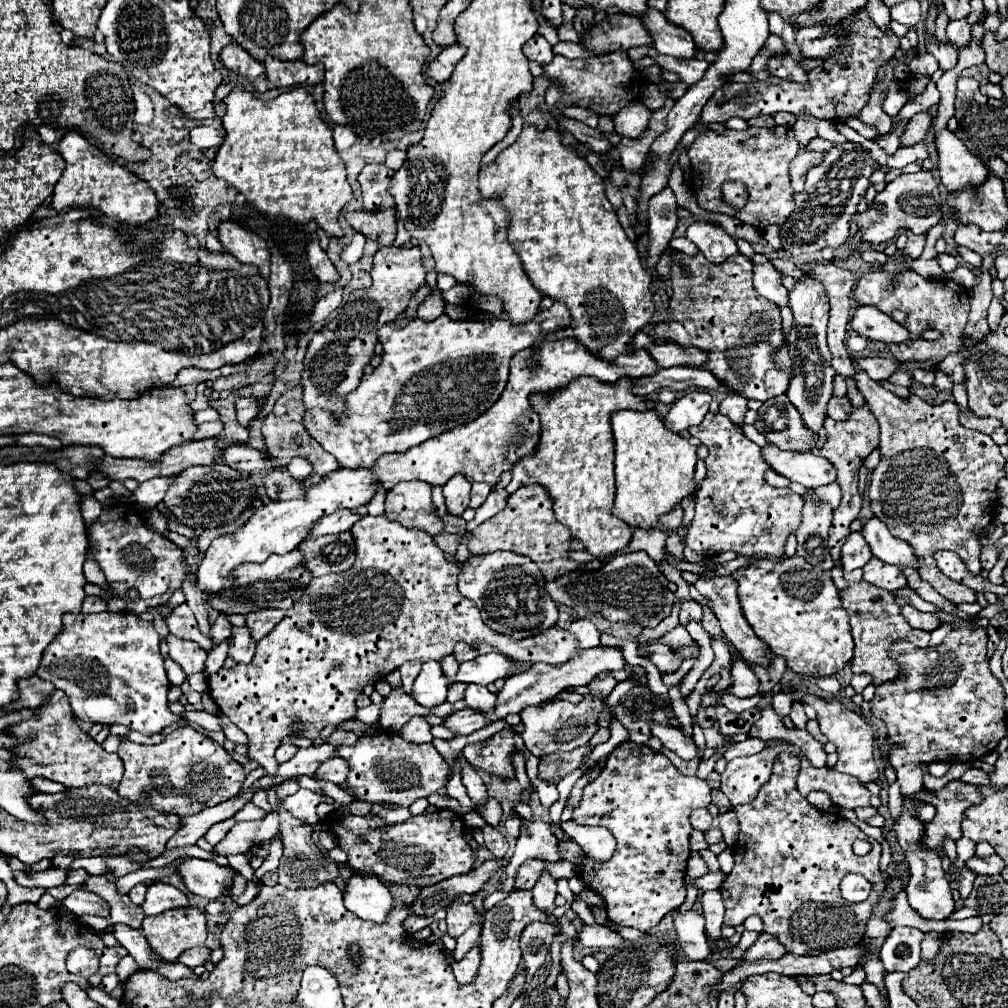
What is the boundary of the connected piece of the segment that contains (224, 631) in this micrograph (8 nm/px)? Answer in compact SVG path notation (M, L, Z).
M220 614L218 620L216 620L214 626L212 626L212 634L210 634L212 644L218 646L218 644L222 644L224 640L228 640L228 638L230 638L230 630L232 630L232 626L230 626L230 622L226 620L226 614Z

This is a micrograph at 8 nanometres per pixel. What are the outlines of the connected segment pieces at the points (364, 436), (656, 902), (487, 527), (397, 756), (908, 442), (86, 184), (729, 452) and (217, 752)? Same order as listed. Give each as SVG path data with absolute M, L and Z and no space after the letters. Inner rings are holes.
M554 302L548 310L540 310L532 320L520 326L502 318L496 318L492 322L450 320L446 314L442 314L434 322L422 322L420 318L416 318L408 326L396 326L396 322L390 322L378 330L378 340L384 348L380 366L370 376L364 376L360 386L352 394L348 394L344 412L340 416L334 416L328 414L328 410L306 410L304 426L308 434L338 460L340 466L372 466L382 454L402 454L412 446L418 446L454 426L476 420L504 392L512 356L534 346L538 338L568 328L570 322L570 310L568 306L564 306L564 302Z
M624 742L606 760L600 776L590 782L580 804L572 812L572 820L584 826L606 826L614 834L618 846L614 852L614 874L602 876L602 886L598 886L600 896L606 902L608 916L618 926L630 926L636 930L650 930L668 912L678 910L686 900L686 860L690 856L690 812L696 808L706 808L710 804L710 788L706 780L696 776L684 776L664 754L654 752L650 746Z
M528 484L510 494L504 510L500 510L496 516L492 516L490 520L482 522L478 528L472 530L472 536L468 538L468 550L470 554L510 550L528 556L538 564L546 580L556 580L572 570L584 570L582 562L574 562L568 558L568 552L572 550L570 540L572 536L568 534L568 528L560 524L554 516L552 500L548 498L546 490L540 484Z
M376 732L360 736L352 746L338 746L334 756L344 758L350 766L348 778L340 784L342 790L352 792L356 800L370 804L410 806L418 798L426 798L432 792L448 784L448 764L436 752L432 744L412 744L400 738L396 732Z
M852 362L852 366L856 370L856 374L854 374L856 386L880 424L882 460L876 466L876 470L872 472L872 480L870 480L870 488L868 488L870 508L872 508L874 516L880 518L896 538L906 540L914 548L916 556L920 558L918 572L920 572L922 580L926 580L936 592L940 592L950 602L976 602L976 594L970 588L964 588L964 586L952 582L950 578L946 578L944 574L940 574L932 556L936 550L952 550L964 560L964 564L968 566L968 570L972 574L982 572L982 568L980 568L982 546L980 546L980 540L974 534L974 530L984 530L984 526L988 526L988 522L992 522L994 506L996 506L996 498L998 498L996 484L1000 478L1006 476L1006 472L1004 472L1006 460L1002 458L998 444L994 444L994 440L988 434L964 428L958 422L960 412L954 402L944 402L944 404L932 406L914 394L910 396L910 400L902 400L896 394L884 390L872 378L868 378L868 374L864 374L864 370L860 370L860 366L856 366L856 362Z
M70 130L62 136L58 146L62 158L66 160L66 168L54 188L52 206L54 208L72 208L72 206L94 206L102 210L108 218L128 222L128 224L146 224L148 220L158 216L158 198L154 190L134 176L128 168L114 162L94 144L90 144L80 132Z
M708 412L702 424L688 428L690 436L698 438L708 448L706 468L708 474L702 480L702 484L696 490L696 514L688 528L688 534L684 538L684 544L688 544L694 552L702 556L714 556L724 550L732 550L738 556L784 556L786 540L792 532L800 526L800 510L804 506L804 500L800 494L790 492L788 488L772 488L764 480L764 472L768 470L768 464L762 460L762 450L754 442L750 442L738 424L734 424L728 416L720 412Z
M192 726L168 732L166 740L156 746L142 746L124 738L118 746L118 756L124 762L118 794L180 818L238 796L246 780L242 764L234 762L222 744L196 732Z

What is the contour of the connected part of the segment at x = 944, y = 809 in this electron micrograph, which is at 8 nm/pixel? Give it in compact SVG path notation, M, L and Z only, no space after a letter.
M952 780L942 790L934 790L934 792L920 790L912 798L928 802L936 808L934 820L924 824L924 846L928 846L928 850L942 856L946 838L950 840L962 838L960 824L964 820L964 810L968 806L980 804L982 794L972 784L966 784L962 780Z

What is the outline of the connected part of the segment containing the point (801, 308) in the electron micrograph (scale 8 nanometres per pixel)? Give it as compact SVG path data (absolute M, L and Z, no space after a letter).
M804 274L804 280L796 282L794 290L790 290L788 306L792 308L794 324L788 334L788 352L792 358L792 380L786 396L800 412L804 426L808 426L808 430L812 432L820 432L820 428L824 426L824 418L828 418L826 406L828 400L832 398L832 380L836 376L830 364L832 356L826 344L826 326L828 326L828 310L830 310L828 298L824 294L822 284L808 278L808 274Z

